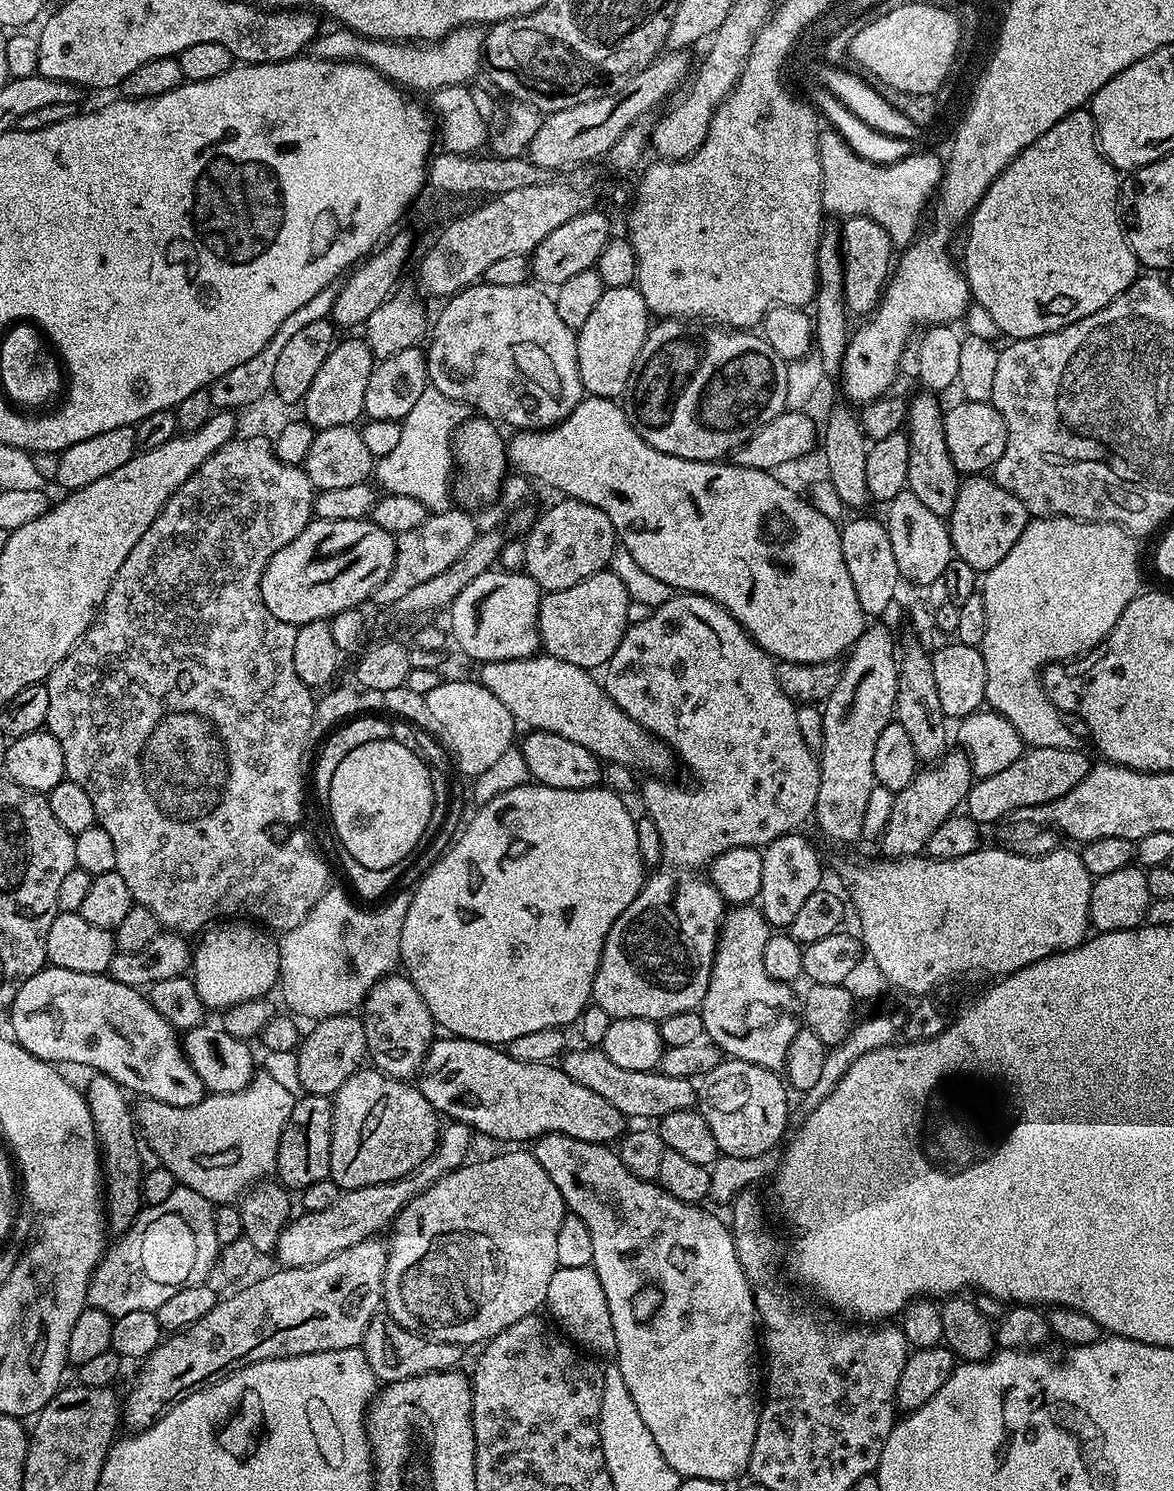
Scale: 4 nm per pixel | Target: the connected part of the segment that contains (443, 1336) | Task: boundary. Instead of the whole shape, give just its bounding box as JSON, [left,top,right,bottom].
[383,1151,566,1346]

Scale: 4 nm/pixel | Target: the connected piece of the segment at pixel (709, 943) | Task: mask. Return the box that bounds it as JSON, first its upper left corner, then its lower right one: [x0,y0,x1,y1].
[592,594,820,1022]

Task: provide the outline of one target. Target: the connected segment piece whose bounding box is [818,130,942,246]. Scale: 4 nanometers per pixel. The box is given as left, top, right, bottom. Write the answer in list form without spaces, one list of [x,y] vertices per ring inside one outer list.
[[[824,130],[820,133],[820,141],[818,142],[818,158],[820,159],[820,165],[822,166],[822,202],[824,203],[825,213],[831,214],[832,212],[839,218],[847,218],[849,216],[865,216],[870,218],[874,222],[878,222],[878,226],[882,226],[882,230],[886,230],[886,234],[890,234],[893,245],[907,246],[912,243],[921,231],[920,219],[924,216],[924,207],[928,204],[928,199],[933,195],[937,195],[940,182],[942,179],[942,160],[936,156],[931,156],[930,153],[924,152],[921,156],[914,156],[914,154],[908,154],[904,160],[896,161],[893,164],[875,164],[872,161],[866,161],[851,149],[851,146],[844,140],[842,134],[835,130]]]

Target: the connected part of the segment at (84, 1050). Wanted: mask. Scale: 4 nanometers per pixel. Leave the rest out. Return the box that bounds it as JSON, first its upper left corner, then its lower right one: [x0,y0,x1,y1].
[10,966,206,1108]

